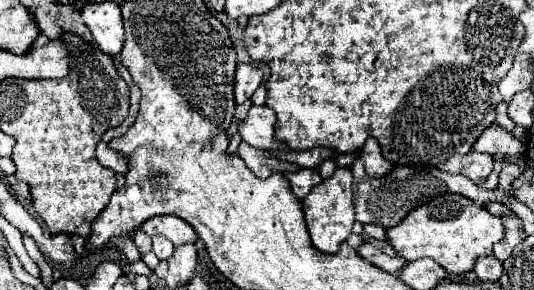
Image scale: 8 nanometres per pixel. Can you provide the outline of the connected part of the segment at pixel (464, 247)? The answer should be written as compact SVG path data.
M443 194L425 202L425 206L415 208L397 226L387 228L385 232L395 252L407 262L431 258L449 274L465 274L473 270L473 262L479 256L493 254L493 244L503 238L505 230L501 218L489 214L483 206L477 206L459 194Z

